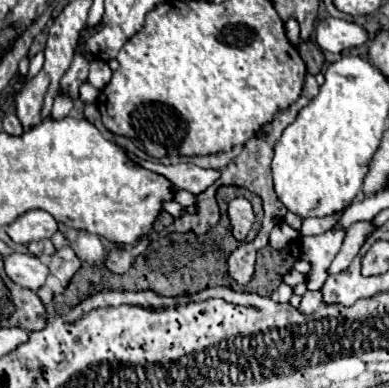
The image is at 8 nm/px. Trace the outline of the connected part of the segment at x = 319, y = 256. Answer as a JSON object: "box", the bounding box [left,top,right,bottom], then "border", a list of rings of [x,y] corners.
{"box":[301,229,345,291],"border":[[[337,229],[337,231],[327,231],[325,235],[301,239],[303,259],[311,265],[311,271],[307,273],[307,279],[305,279],[307,291],[319,291],[323,287],[329,275],[327,269],[335,259],[335,255],[339,253],[343,237],[345,237],[345,231]]]}

